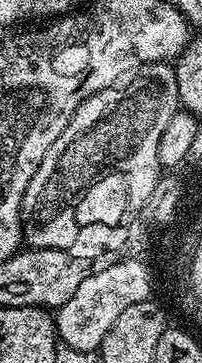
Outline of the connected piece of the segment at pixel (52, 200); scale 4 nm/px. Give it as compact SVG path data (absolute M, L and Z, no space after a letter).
M169 62L151 64L138 72L141 73L130 75L120 86L87 97L67 122L63 134L51 142L51 150L43 154L43 162L39 162L39 170L35 170L21 203L23 240L29 248L72 249L81 227L102 223L114 228L130 214L140 213L151 198L157 180L163 176L157 157L159 138L179 110L177 73Z

